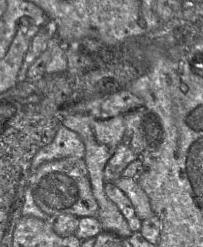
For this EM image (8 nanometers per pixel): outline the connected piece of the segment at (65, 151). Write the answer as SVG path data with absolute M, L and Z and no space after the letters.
M61 124L52 142L36 153L31 162L31 174L43 163L75 157L83 159L85 146L80 136Z

